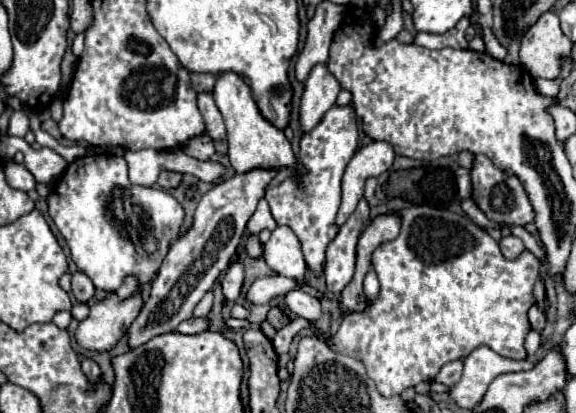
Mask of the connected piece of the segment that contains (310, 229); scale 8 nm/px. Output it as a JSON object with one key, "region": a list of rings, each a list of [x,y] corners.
{"region":[[[331,107],[321,123],[305,133],[301,137],[301,151],[299,159],[307,173],[301,173],[299,179],[285,179],[283,183],[269,187],[265,193],[265,199],[269,201],[271,213],[277,221],[277,225],[287,225],[295,231],[303,245],[303,255],[307,261],[307,267],[315,273],[323,273],[323,263],[325,263],[325,251],[327,245],[335,239],[339,233],[339,225],[335,223],[339,205],[341,205],[341,177],[355,155],[359,145],[359,131],[357,131],[357,121],[353,107]]]}

